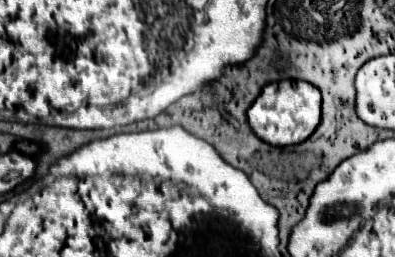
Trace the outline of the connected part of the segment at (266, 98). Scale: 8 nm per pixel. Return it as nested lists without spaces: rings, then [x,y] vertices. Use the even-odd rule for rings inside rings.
[[[279,80],[267,84],[257,100],[251,104],[249,126],[253,132],[271,146],[291,146],[307,140],[321,120],[321,92],[303,80]]]

